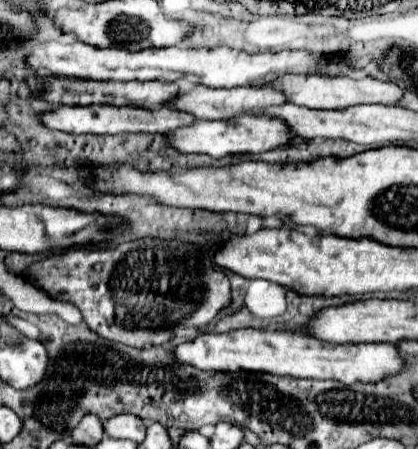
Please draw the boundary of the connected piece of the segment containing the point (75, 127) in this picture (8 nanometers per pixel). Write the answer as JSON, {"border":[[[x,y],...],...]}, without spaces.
{"border":[[[98,104],[98,106],[56,106],[50,112],[42,112],[40,122],[46,128],[68,132],[68,134],[120,134],[120,132],[148,132],[148,134],[166,134],[174,128],[188,126],[196,118],[188,116],[184,112],[174,112],[172,108],[152,108],[144,110],[138,106],[108,106],[108,104]]]}

